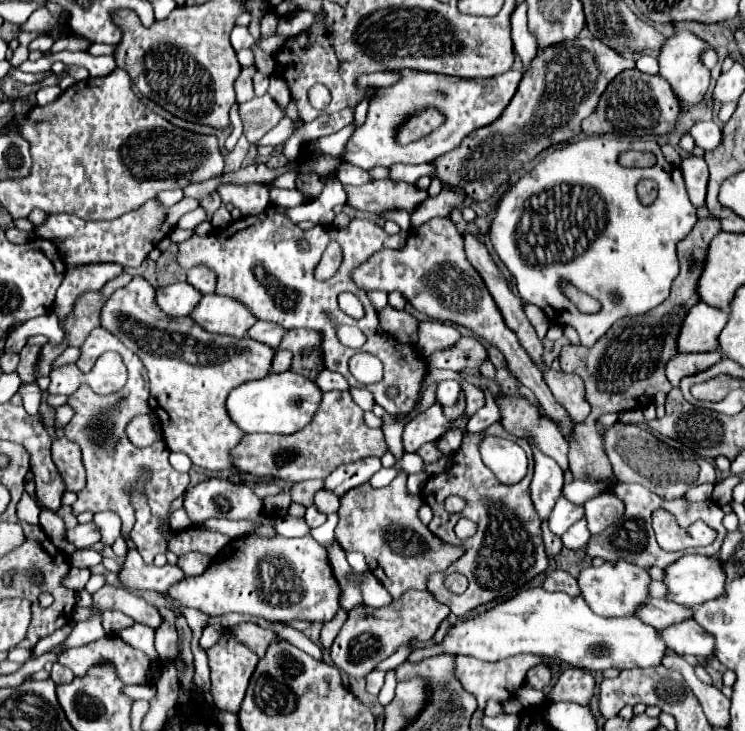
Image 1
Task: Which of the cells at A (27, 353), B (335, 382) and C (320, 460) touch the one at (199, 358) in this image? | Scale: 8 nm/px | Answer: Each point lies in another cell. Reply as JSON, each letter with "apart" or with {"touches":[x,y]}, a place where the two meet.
{"A":"apart","B":"apart","C":{"touches":[231,449]}}

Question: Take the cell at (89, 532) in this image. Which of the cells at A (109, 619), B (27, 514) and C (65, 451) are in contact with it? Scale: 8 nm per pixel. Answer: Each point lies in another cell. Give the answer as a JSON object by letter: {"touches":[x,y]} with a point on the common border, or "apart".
{"A":"apart","B":"apart","C":"apart"}

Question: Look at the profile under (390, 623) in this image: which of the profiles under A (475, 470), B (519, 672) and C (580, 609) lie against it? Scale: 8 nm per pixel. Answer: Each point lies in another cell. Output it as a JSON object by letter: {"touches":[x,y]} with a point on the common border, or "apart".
{"A":{"touches":[439,600]},"B":"apart","C":{"touches":[422,644]}}

